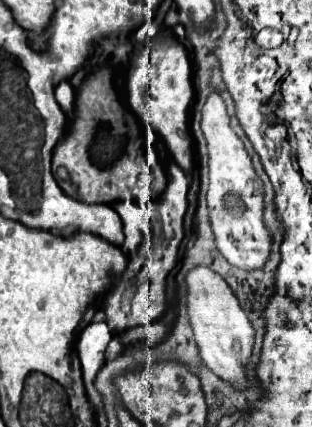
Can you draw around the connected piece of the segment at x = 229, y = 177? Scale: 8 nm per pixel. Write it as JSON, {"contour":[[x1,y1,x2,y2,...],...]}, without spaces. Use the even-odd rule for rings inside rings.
{"contour":[[211,94,203,106,203,120,201,128,209,146,209,192,207,192,207,204,209,204,209,216,211,226,215,234,215,244,219,252,227,258,229,264,241,268,241,270,261,270,265,262,269,260,271,252,271,234,265,228,263,222,263,182,255,174,251,156,247,154,243,142,231,128,231,120,227,114,225,100,221,94]]}

